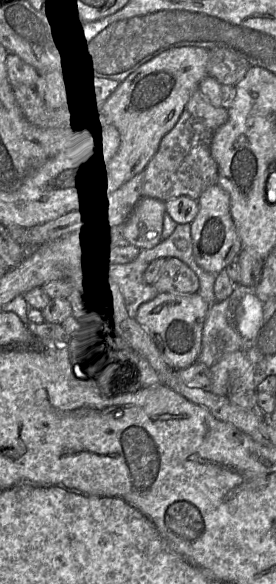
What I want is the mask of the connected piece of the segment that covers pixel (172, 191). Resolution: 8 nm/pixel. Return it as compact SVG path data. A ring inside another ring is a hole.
M199 88L195 90L178 122L163 137L157 153L144 170L143 197L163 202L180 196L198 200L208 187L218 183L218 167L210 147L216 131L227 120L227 108L214 107L203 97Z

